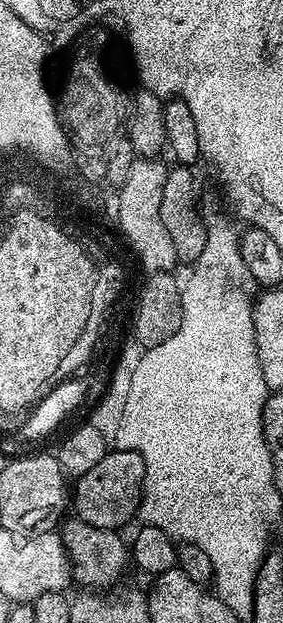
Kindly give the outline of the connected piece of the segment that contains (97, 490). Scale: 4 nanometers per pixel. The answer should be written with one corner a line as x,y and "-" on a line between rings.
108,450
97,465
88,473
78,477
73,484
73,512
80,520
89,522
89,526
102,528
122,529
122,524
127,524
136,519
139,503
143,500
143,479
145,478
145,462
141,454
125,452
122,450

